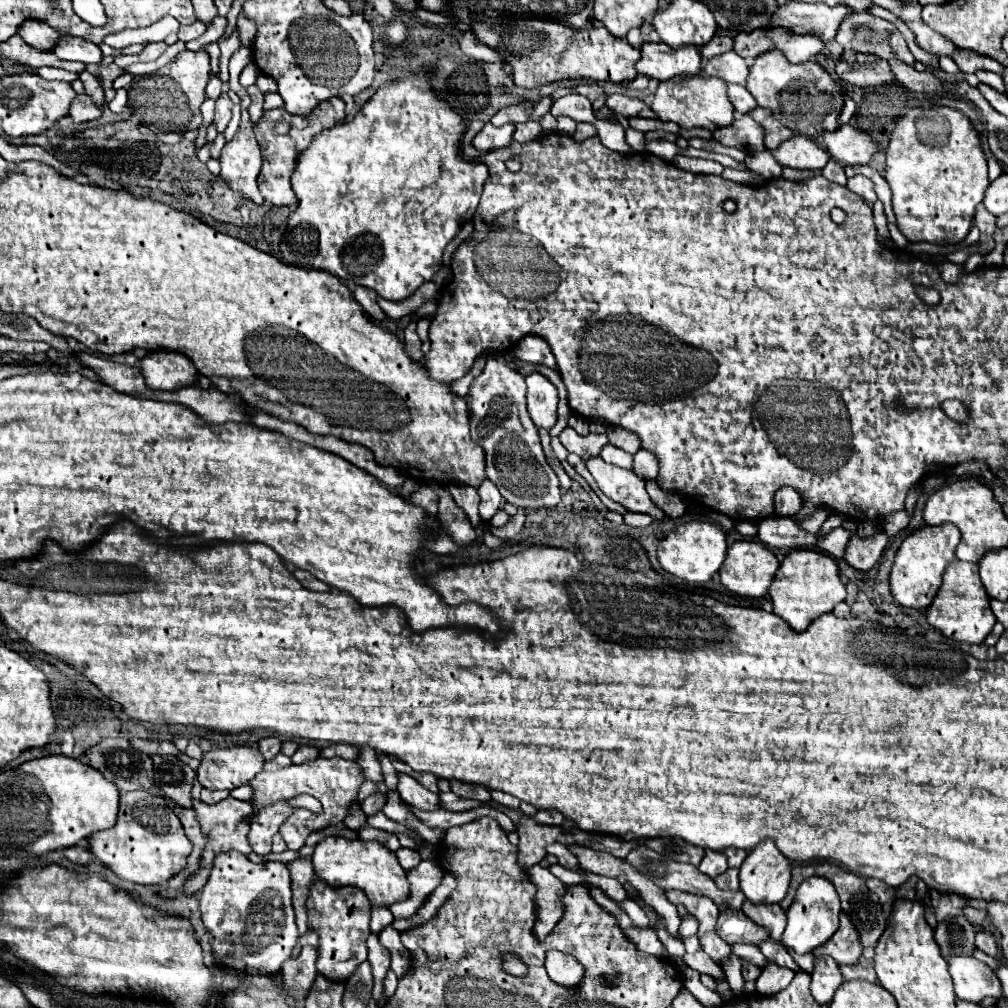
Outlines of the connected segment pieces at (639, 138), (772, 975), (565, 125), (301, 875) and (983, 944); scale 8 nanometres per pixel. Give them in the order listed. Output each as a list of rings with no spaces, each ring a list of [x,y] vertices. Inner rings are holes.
[[[632,128],[625,131],[626,142],[636,151],[642,152],[646,144],[644,133],[638,132]]]
[[[768,964],[762,968],[762,974],[756,980],[756,994],[758,996],[774,996],[776,992],[784,990],[794,978],[792,970]]]
[[[559,116],[557,118],[557,130],[562,134],[573,135],[576,130],[577,122],[567,116]]]
[[[298,858],[288,864],[288,870],[292,874],[292,902],[296,912],[296,924],[300,930],[300,936],[308,930],[308,914],[306,914],[306,900],[308,900],[308,884],[316,878],[316,872],[312,868],[310,858]]]
[[[980,930],[980,932],[976,934],[976,948],[982,950],[982,952],[986,952],[988,956],[996,956],[996,954],[998,954],[996,940],[994,940],[994,936],[992,936],[990,932],[986,932],[986,930]]]

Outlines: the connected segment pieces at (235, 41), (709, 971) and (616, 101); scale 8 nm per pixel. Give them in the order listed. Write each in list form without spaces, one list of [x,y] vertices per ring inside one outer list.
[[[238,28],[232,32],[232,34],[228,34],[228,36],[222,36],[220,40],[218,40],[218,46],[220,46],[220,50],[222,50],[222,56],[220,56],[220,78],[222,78],[222,82],[226,82],[228,80],[228,60],[230,60],[230,56],[240,48],[240,34],[238,34]]]
[[[702,949],[695,953],[686,953],[683,961],[692,969],[700,974],[712,976],[714,980],[724,980],[724,972],[722,968],[718,968],[718,964],[712,960]]]
[[[612,94],[606,98],[606,106],[614,112],[614,114],[620,114],[624,118],[632,118],[632,116],[646,116],[646,118],[656,118],[654,112],[642,102],[642,100],[636,100],[636,98],[628,98],[628,96],[622,96],[622,94]]]

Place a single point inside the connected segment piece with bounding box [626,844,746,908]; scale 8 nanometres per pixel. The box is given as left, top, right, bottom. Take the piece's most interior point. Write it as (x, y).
(665, 873)

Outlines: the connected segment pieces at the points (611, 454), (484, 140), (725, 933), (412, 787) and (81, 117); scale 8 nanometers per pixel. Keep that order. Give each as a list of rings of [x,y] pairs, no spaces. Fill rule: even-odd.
[[[610,444],[610,446],[604,446],[604,452],[600,454],[608,464],[616,464],[616,466],[622,466],[622,468],[632,468],[632,454],[624,452],[622,448]]]
[[[490,122],[484,124],[484,128],[474,136],[472,144],[476,150],[488,152],[494,148],[504,148],[512,142],[512,132],[514,132],[514,124],[504,124],[500,128],[492,126]]]
[[[724,910],[718,918],[718,934],[722,940],[726,940],[728,944],[760,944],[762,940],[768,938],[768,930],[754,924],[752,920],[748,920],[742,912],[730,912]]]
[[[400,774],[400,782],[398,782],[398,794],[412,804],[414,808],[420,810],[438,810],[440,808],[440,798],[438,794],[426,790],[418,780],[414,780],[408,774]]]
[[[80,94],[68,114],[74,122],[88,122],[88,120],[98,120],[102,116],[102,108],[92,102],[88,94]]]

